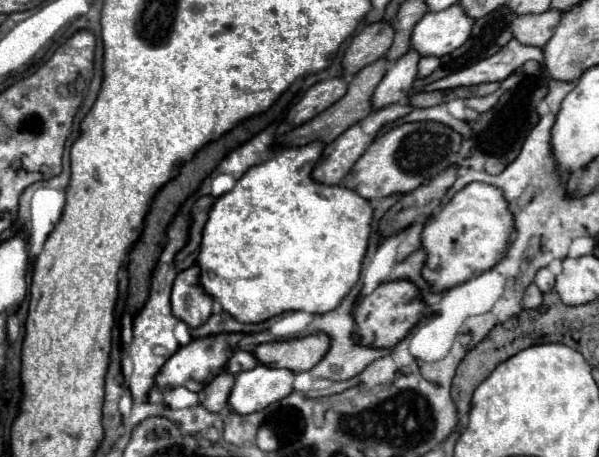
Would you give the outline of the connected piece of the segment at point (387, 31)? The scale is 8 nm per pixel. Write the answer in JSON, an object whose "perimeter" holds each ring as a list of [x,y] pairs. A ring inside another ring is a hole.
{"perimeter":[[[374,23],[364,27],[358,35],[354,35],[350,47],[342,57],[344,75],[356,75],[362,67],[384,57],[384,53],[390,49],[392,37],[394,31],[390,23]]]}

